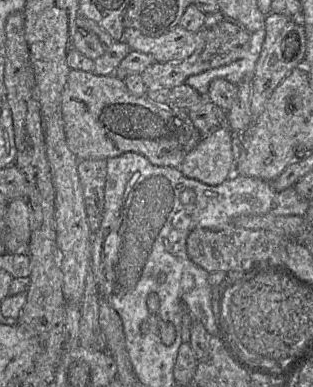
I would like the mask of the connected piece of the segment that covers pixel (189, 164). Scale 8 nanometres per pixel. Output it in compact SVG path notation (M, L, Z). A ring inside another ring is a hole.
M221 126L204 136L181 163L181 173L210 186L222 184L234 172L234 135L228 126Z

